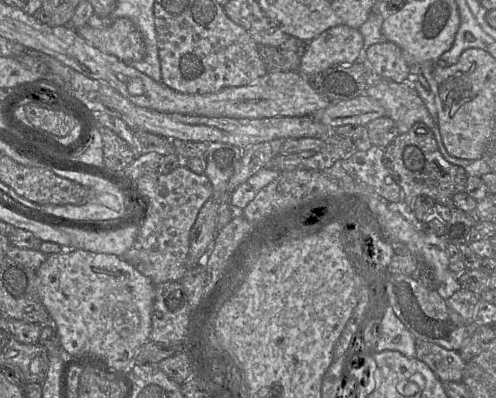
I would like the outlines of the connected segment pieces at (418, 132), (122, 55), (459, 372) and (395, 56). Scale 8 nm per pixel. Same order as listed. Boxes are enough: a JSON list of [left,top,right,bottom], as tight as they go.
[[383,122,468,208],[75,18,145,64],[416,340,466,382],[364,40,411,83]]

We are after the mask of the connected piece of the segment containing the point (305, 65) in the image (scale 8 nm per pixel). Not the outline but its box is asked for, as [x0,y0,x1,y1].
[298,25,363,78]

